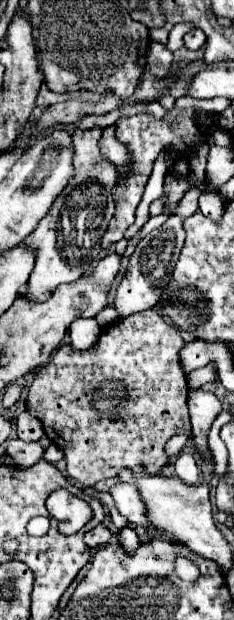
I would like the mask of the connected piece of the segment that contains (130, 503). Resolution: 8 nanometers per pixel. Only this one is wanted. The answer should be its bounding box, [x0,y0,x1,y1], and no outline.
[110,484,180,542]

